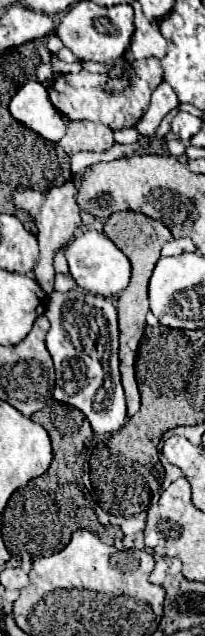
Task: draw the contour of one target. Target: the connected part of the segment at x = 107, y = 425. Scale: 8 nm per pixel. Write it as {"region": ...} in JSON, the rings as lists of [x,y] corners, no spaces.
{"region":[[[74,288],[70,292],[52,292],[48,298],[46,316],[52,324],[52,328],[46,334],[46,348],[56,366],[54,398],[58,402],[76,406],[88,418],[96,434],[118,432],[126,422],[126,402],[124,402],[124,390],[120,384],[120,370],[118,370],[118,320],[116,320],[118,314],[114,304],[102,296]]]}

